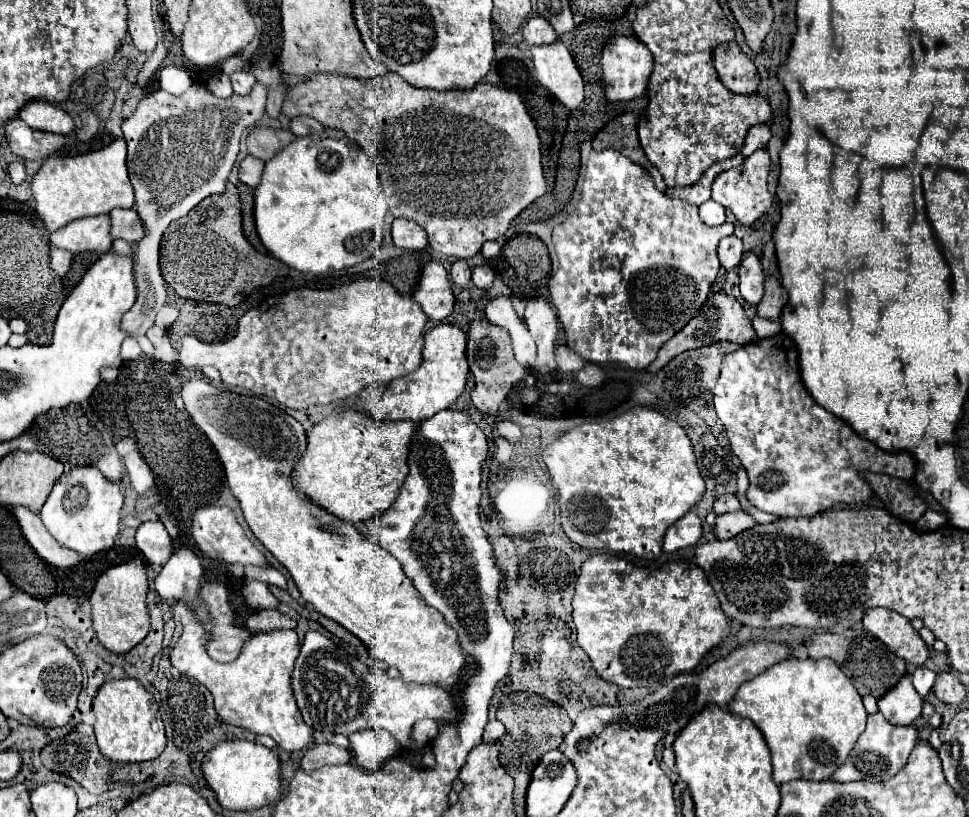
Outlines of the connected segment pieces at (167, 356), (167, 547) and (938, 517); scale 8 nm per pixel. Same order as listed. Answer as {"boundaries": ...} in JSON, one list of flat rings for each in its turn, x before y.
{"boundaries":[[[153,331,149,333,149,339,155,347,155,359,159,359,161,363,175,363,177,361,177,351,173,349,167,333,159,333,155,335]],[[161,521,141,523,137,529,137,547,149,563,165,565,173,555,173,541]],[[927,509,927,511,925,511,925,515,915,523,915,527,917,527,917,529,921,529,921,531,933,531,933,529,941,527,945,521,947,521,947,519,945,519,945,515,943,515,943,513,933,511,933,509]]]}

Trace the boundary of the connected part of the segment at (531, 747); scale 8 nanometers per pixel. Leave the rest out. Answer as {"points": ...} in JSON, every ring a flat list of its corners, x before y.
{"points":[[523,691,501,695,497,705,497,719,503,721,505,725,505,733,499,739,501,741,499,761,505,767,505,771,515,779,513,797,521,797,527,791,527,783,531,781,533,765,541,759,541,755,545,755,551,749,557,749,557,745,563,739,563,733,571,729,571,719,563,707,551,703,541,695]]}

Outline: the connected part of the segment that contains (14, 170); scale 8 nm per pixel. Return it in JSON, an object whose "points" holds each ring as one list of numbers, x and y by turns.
{"points":[[13,161,9,165,9,175,11,175,11,181,13,183,23,183,25,181,25,163,23,161]]}

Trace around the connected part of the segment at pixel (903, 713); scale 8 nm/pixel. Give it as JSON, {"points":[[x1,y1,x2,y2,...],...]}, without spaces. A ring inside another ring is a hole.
{"points":[[903,677,899,681,899,687,891,689,887,695,883,695,879,701,879,711,891,725,911,725,919,715,923,707,923,699,913,689,911,679]]}

